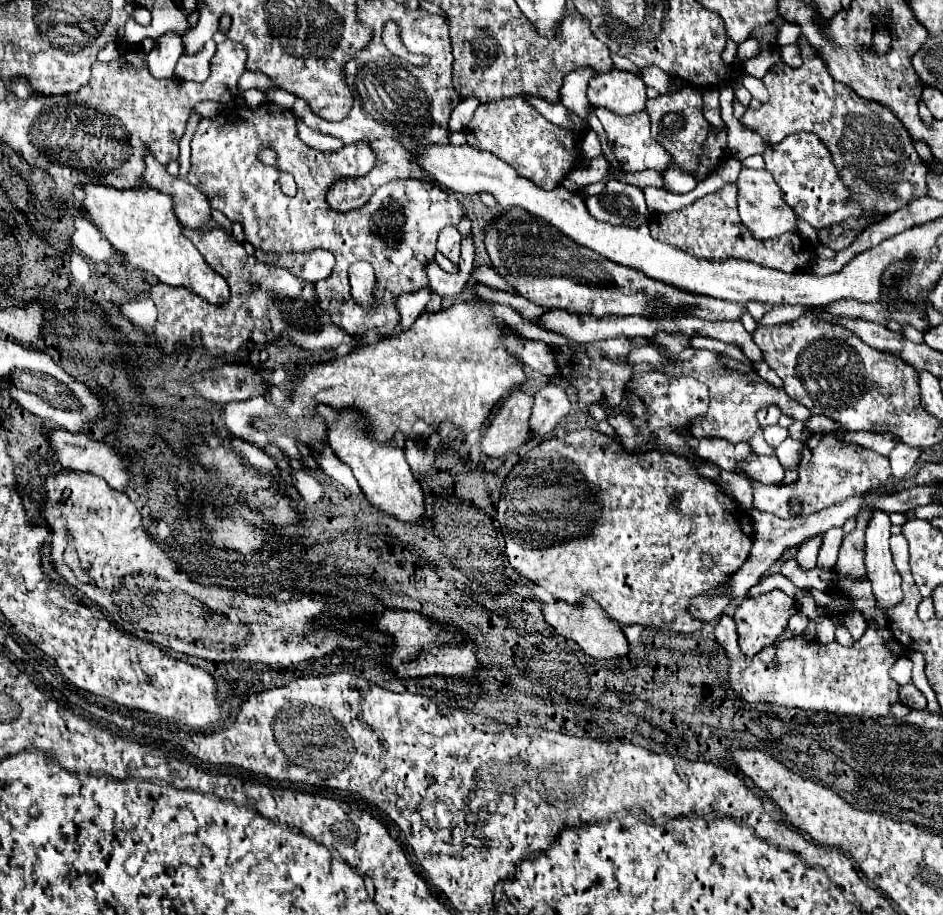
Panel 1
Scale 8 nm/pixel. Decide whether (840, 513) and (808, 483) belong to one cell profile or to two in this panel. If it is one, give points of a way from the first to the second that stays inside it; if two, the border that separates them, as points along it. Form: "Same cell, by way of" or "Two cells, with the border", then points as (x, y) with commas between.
Two cells, with the border (800, 514), (801, 516), (808, 516), (825, 508), (830, 508), (832, 505), (838, 504), (847, 498), (860, 495), (866, 496)

